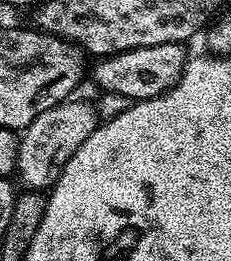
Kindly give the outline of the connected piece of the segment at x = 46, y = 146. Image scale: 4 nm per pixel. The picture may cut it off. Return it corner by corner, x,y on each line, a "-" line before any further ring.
67,100
48,108
48,112
42,112
32,120
20,134
17,150
17,177
27,191
42,192
53,186
60,176
64,164
92,136
92,132
99,126
98,111
93,105
86,102
74,102

